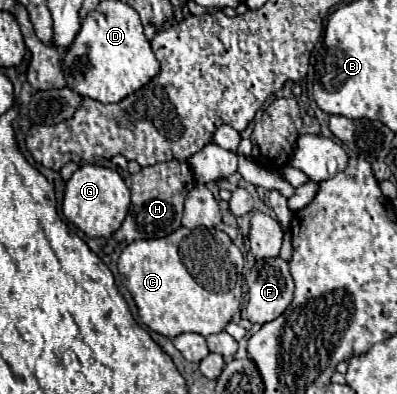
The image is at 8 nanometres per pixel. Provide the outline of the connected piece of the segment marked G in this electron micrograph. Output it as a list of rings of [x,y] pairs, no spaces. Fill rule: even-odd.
[[[80,165],[66,181],[62,213],[64,217],[82,229],[88,237],[110,237],[126,217],[130,207],[130,191],[116,169],[100,165]]]

